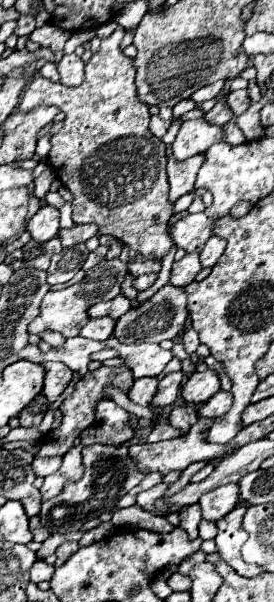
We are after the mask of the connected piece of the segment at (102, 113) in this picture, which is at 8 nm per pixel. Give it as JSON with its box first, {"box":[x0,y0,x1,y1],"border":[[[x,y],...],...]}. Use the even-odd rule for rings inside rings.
{"box":[17,28,173,262],"border":[[[117,28],[109,38],[101,42],[101,50],[85,66],[85,78],[81,86],[67,88],[59,82],[35,76],[25,88],[17,112],[29,112],[37,106],[57,106],[63,110],[65,126],[59,134],[51,138],[51,154],[47,164],[51,166],[57,180],[73,194],[73,220],[75,224],[97,224],[101,234],[109,234],[129,246],[129,260],[135,262],[139,254],[153,256],[161,262],[173,248],[173,240],[167,232],[169,220],[173,216],[173,204],[169,202],[167,186],[167,154],[161,138],[149,132],[149,106],[137,98],[135,90],[135,64],[127,58],[119,44],[123,38],[123,28]]]}

